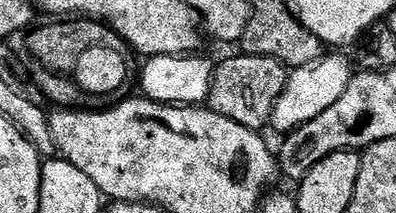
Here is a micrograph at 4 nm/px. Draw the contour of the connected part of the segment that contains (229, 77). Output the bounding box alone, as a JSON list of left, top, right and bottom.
[207,54,289,129]

